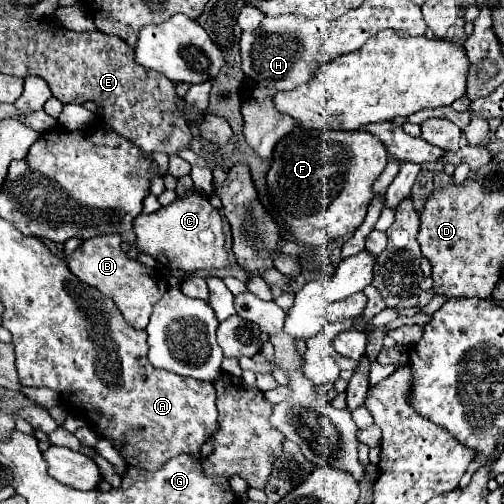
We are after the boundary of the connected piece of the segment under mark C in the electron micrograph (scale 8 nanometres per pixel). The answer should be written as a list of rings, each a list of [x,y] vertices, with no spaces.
[[[196,189],[188,191],[184,197],[176,197],[170,205],[160,207],[156,213],[138,215],[134,219],[134,233],[138,237],[140,251],[152,255],[164,267],[184,271],[226,267],[220,213],[208,203],[208,197]]]

